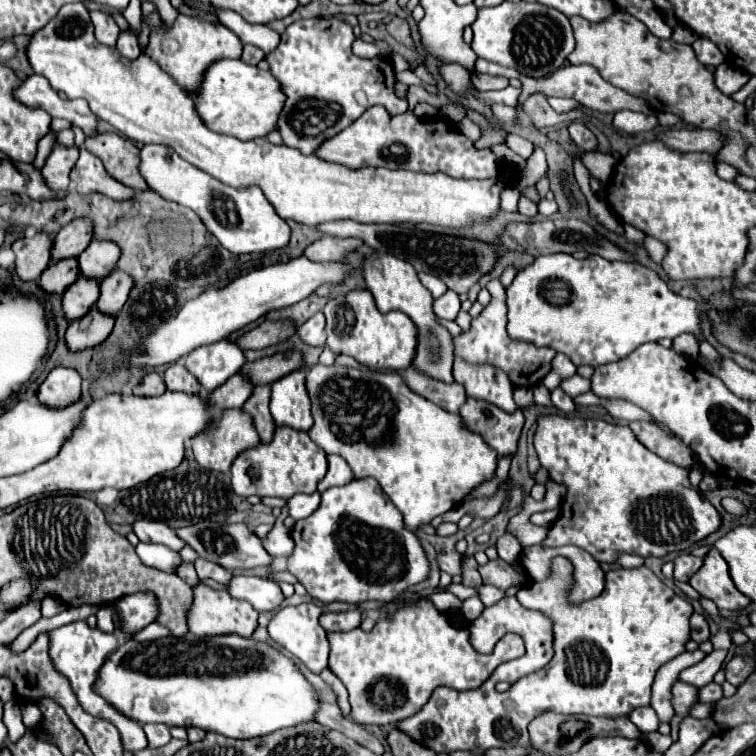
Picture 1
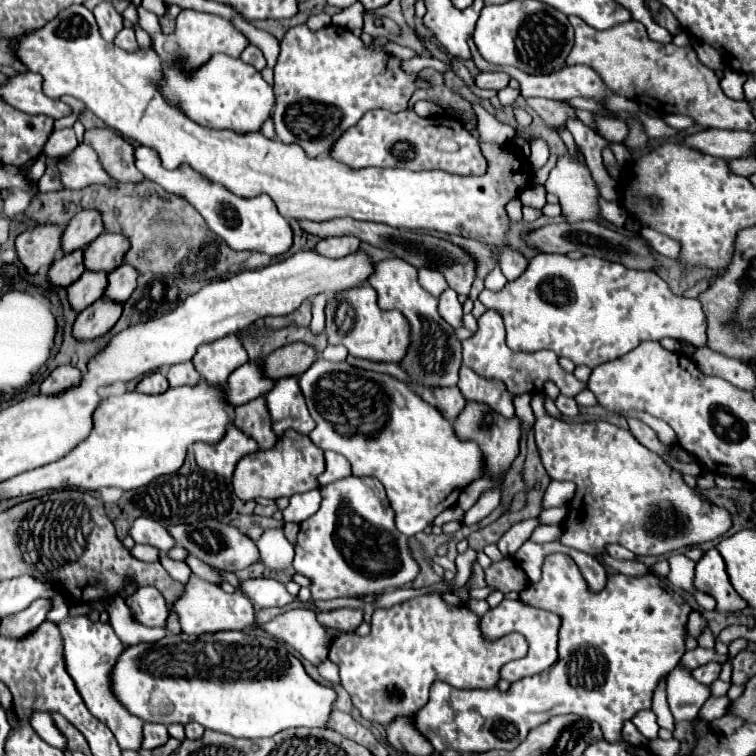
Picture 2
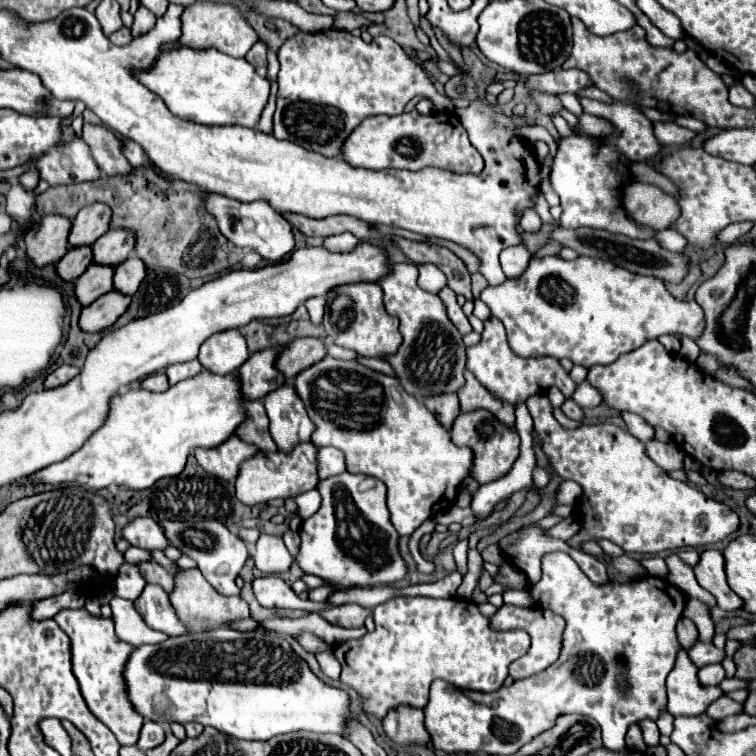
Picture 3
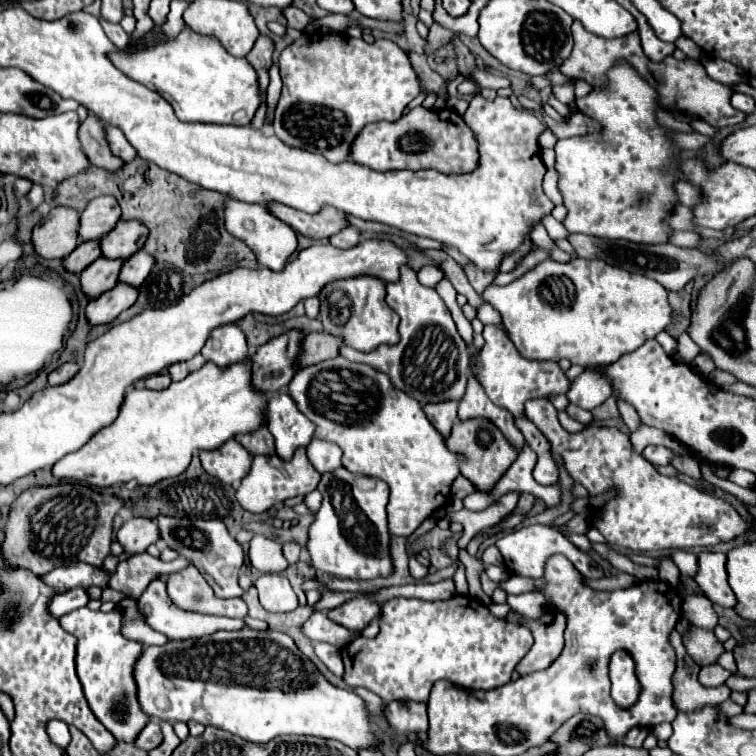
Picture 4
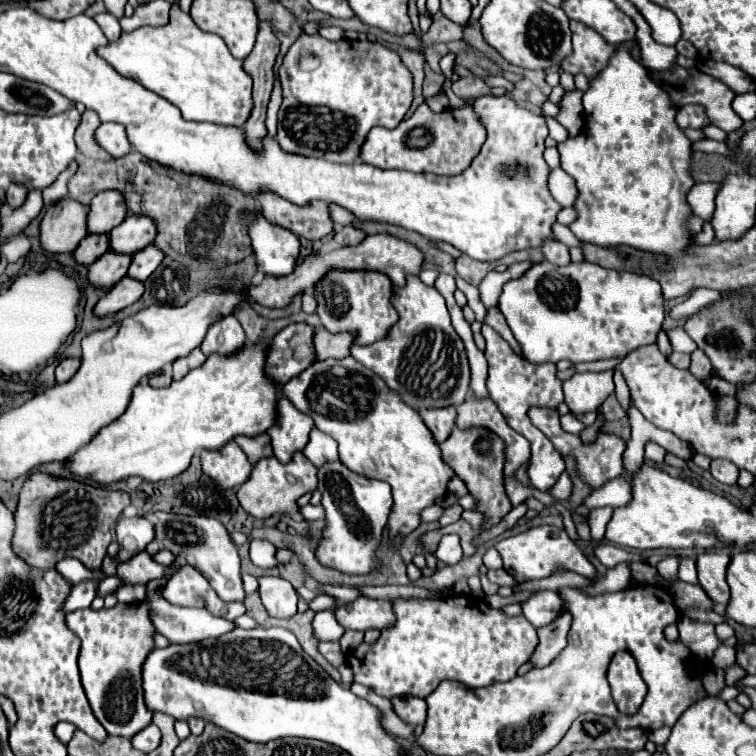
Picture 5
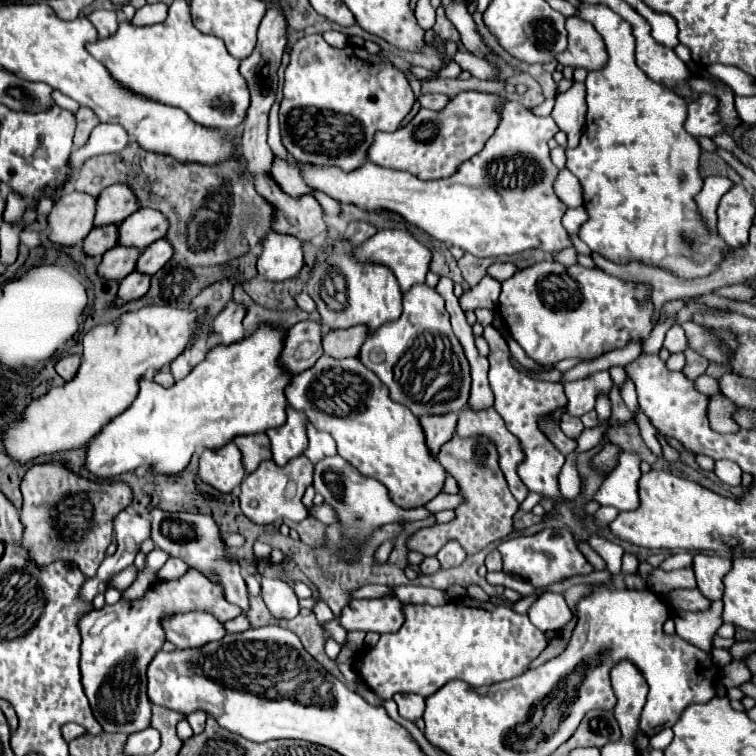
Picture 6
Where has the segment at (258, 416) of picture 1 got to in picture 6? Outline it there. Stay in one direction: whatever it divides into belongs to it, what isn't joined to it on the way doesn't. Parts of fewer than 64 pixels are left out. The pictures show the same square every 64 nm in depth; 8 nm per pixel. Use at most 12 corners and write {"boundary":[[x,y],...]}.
{"boundary":[[266,434],[236,436],[244,468],[250,474],[260,462],[270,460]]}

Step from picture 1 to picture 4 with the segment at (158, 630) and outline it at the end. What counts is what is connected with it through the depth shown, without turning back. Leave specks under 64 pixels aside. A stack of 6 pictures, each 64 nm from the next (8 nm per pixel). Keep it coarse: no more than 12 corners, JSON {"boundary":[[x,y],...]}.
{"boundary":[[122,600],[124,638],[140,644],[166,644],[168,638],[148,624],[134,600]]}

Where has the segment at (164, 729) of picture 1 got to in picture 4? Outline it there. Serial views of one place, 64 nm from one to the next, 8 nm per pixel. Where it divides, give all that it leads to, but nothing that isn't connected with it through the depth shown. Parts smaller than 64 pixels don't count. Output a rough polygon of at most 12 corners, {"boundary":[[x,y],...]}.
{"boundary":[[150,720],[136,738],[136,746],[152,750],[162,742],[162,730]]}

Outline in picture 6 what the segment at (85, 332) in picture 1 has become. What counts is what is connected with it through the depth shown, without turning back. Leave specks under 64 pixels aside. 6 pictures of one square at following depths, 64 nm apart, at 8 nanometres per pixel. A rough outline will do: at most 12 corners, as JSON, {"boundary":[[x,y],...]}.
{"boundary":[[132,272],[118,286],[116,306],[142,298],[150,278]]}

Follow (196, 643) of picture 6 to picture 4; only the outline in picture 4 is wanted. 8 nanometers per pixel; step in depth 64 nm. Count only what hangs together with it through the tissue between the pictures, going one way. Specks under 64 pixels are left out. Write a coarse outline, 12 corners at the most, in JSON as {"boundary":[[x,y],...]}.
{"boundary":[[164,580],[138,598],[146,624],[168,640],[242,630],[244,620],[176,608]]}

